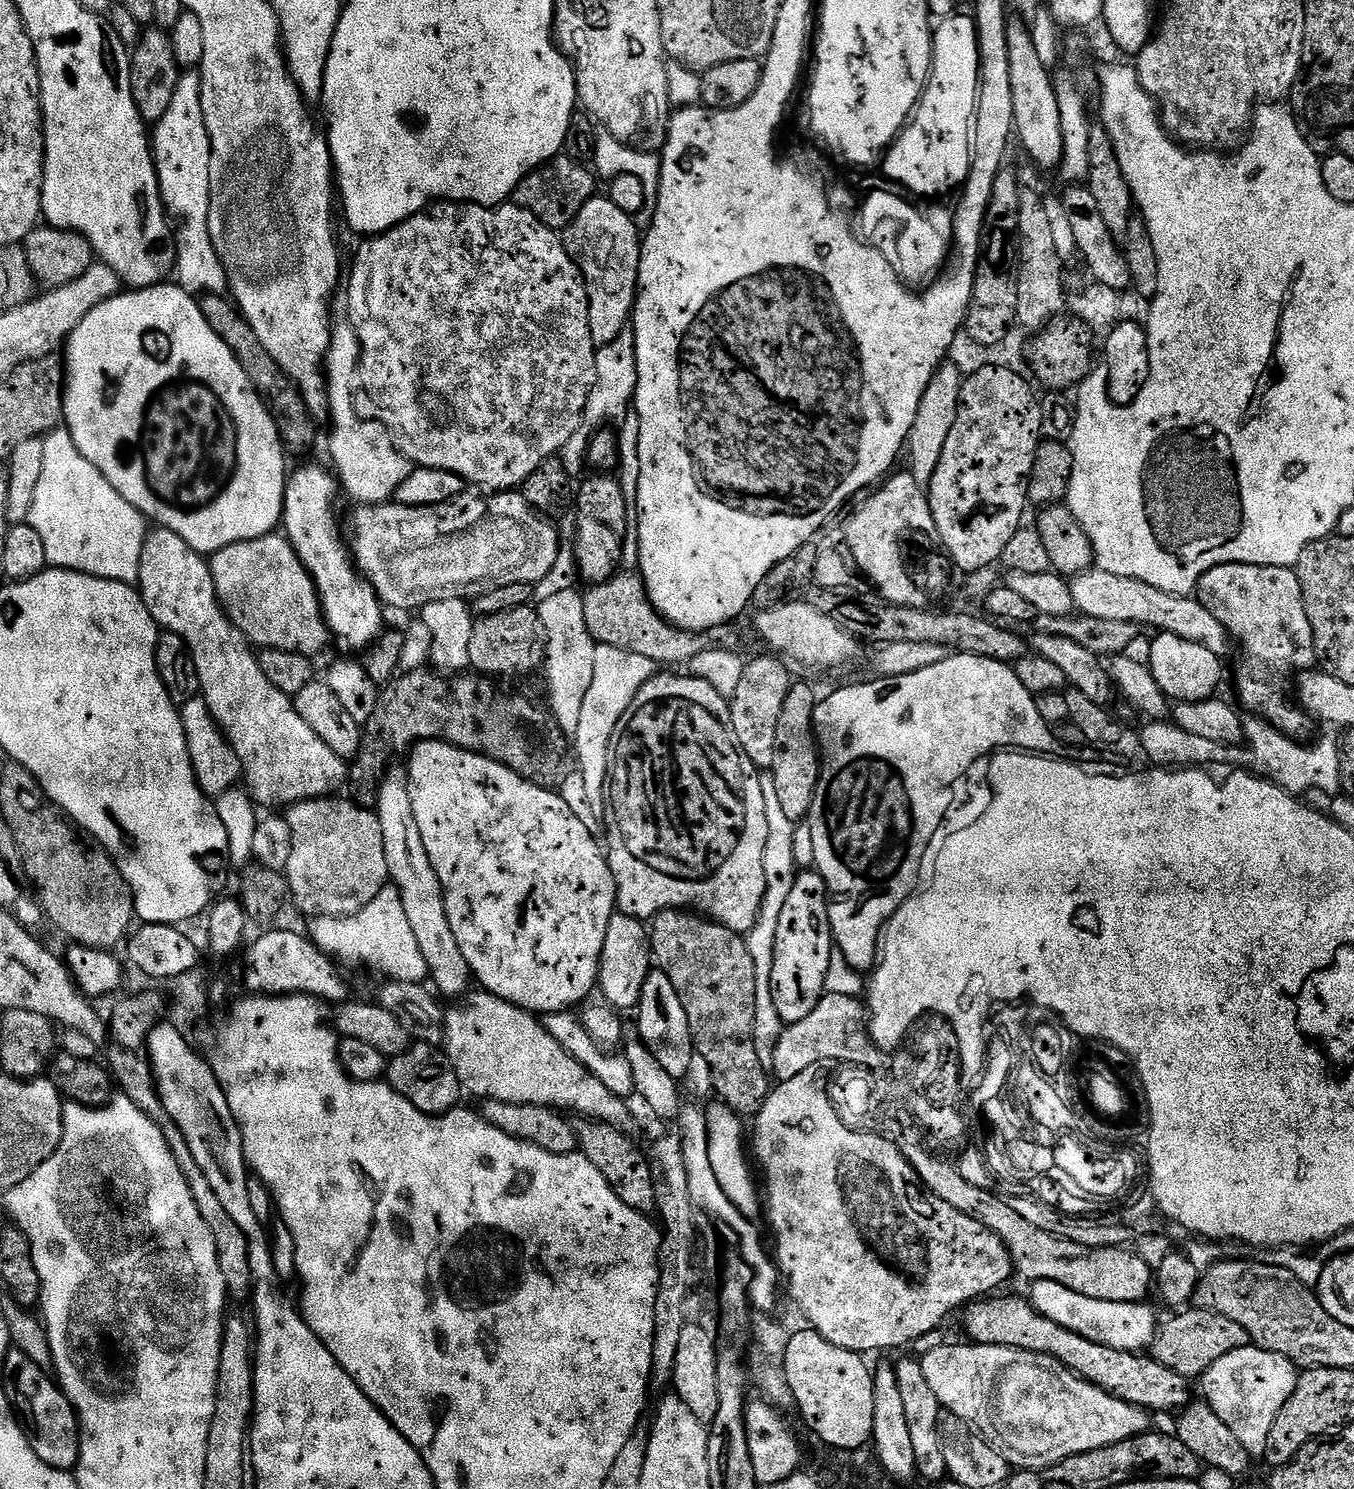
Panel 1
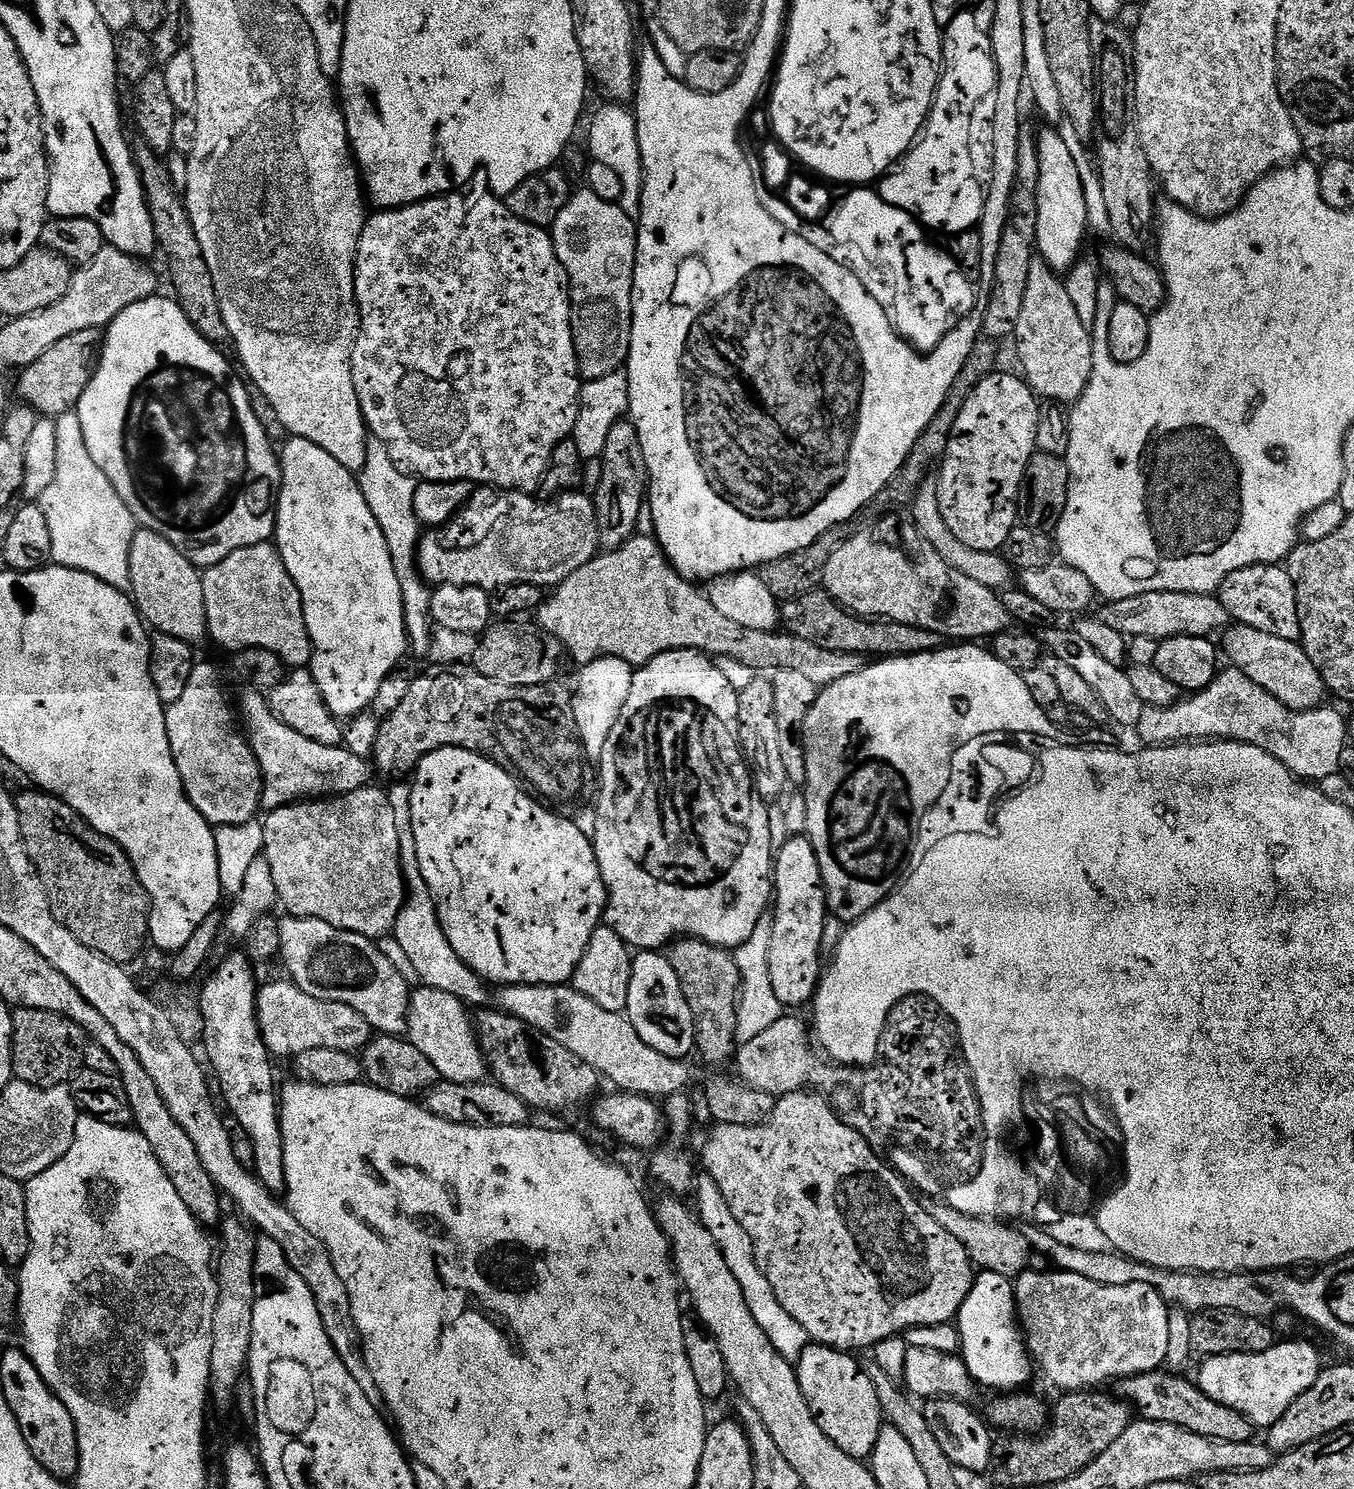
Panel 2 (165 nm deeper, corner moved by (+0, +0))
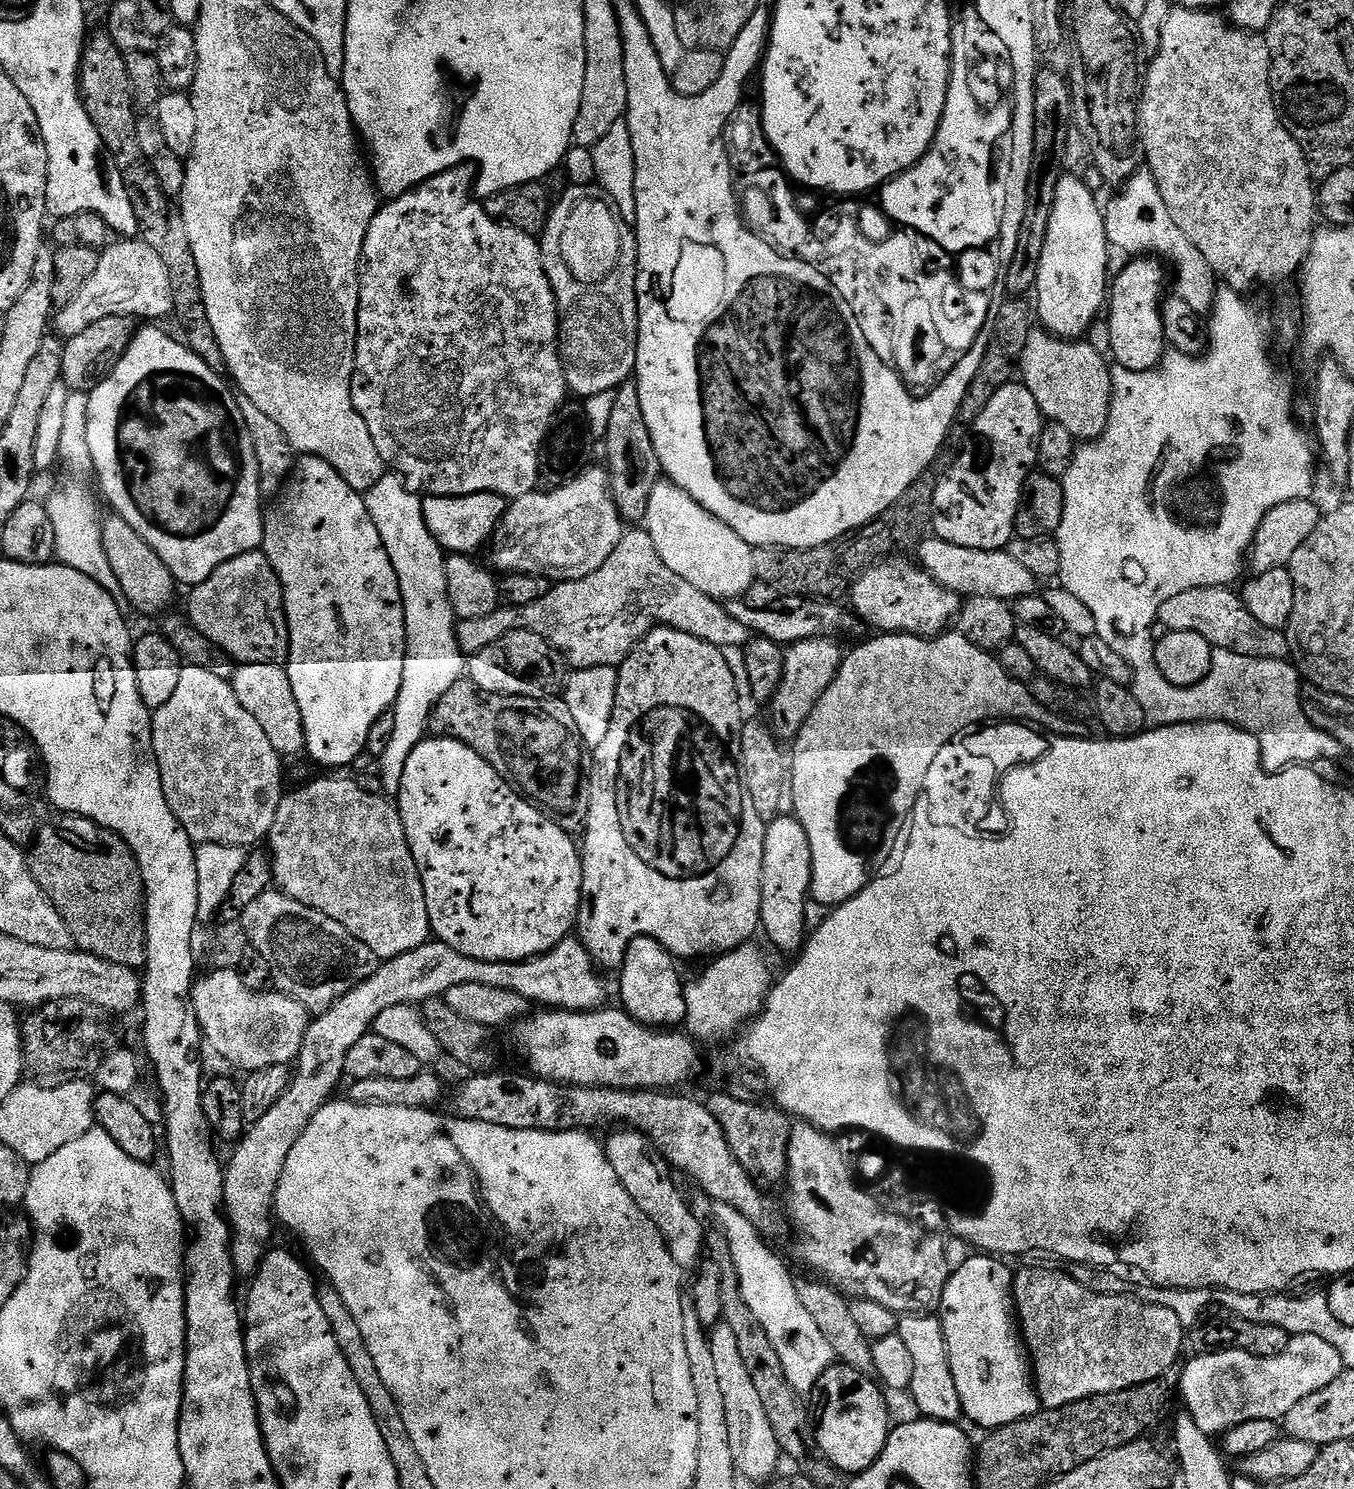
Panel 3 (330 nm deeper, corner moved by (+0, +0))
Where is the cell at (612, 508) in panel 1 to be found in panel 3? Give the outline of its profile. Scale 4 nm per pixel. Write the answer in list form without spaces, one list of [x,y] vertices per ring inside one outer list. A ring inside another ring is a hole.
[[[635,383],[622,384],[615,391],[617,397],[611,411],[609,430],[602,439],[609,455],[606,465],[608,482],[620,516],[626,522],[640,522],[646,514],[646,506],[650,506],[650,494],[662,473],[654,442],[650,442],[650,430],[646,430],[646,418],[642,418],[642,402],[638,402]]]

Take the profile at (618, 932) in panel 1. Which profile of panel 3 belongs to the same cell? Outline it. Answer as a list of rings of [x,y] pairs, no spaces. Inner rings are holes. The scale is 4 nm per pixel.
[[[579,938],[563,940],[541,956],[518,962],[482,962],[478,958],[466,958],[466,954],[458,954],[450,946],[439,942],[429,942],[410,950],[406,954],[398,954],[398,958],[383,961],[366,982],[359,984],[354,990],[347,992],[330,1010],[319,1013],[309,1023],[308,1033],[298,1057],[298,1063],[291,1077],[291,1084],[282,1094],[277,1104],[251,1125],[240,1137],[232,1152],[232,1161],[227,1161],[224,1173],[224,1213],[232,1225],[232,1261],[236,1267],[237,1277],[255,1277],[260,1269],[264,1256],[273,1247],[272,1224],[274,1225],[274,1209],[276,1207],[276,1187],[286,1170],[286,1158],[290,1158],[290,1150],[294,1150],[294,1142],[302,1138],[306,1126],[310,1126],[310,1118],[318,1114],[322,1105],[337,1095],[336,1087],[340,1079],[345,1079],[346,1054],[358,1042],[358,1038],[372,1032],[372,1024],[384,1010],[390,1006],[410,1004],[419,1006],[430,998],[443,996],[454,986],[466,986],[466,982],[476,982],[478,986],[490,986],[498,990],[510,990],[514,994],[522,994],[522,998],[532,1006],[543,1006],[548,1010],[561,1012],[594,1012],[605,1007],[608,992],[604,989],[604,980],[599,976],[598,965],[586,950]]]

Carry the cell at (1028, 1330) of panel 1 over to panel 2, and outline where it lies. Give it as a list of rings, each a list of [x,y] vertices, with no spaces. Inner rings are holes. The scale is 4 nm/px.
[[[1171,1370],[1128,1376],[1119,1381],[1118,1392],[1143,1419],[1173,1424],[1211,1440],[1246,1442],[1253,1439],[1254,1426],[1245,1413],[1230,1410],[1230,1406],[1222,1406],[1222,1402],[1214,1402],[1214,1398],[1206,1395],[1193,1381],[1191,1384],[1190,1381],[1183,1380],[1182,1376]]]

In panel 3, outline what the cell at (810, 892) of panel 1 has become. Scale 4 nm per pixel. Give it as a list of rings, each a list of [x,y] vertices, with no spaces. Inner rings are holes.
[[[795,815],[777,816],[774,820],[767,821],[764,829],[764,853],[762,854],[762,906],[760,907],[760,926],[763,935],[768,935],[768,940],[780,952],[799,953],[806,943],[804,932],[804,915],[810,905],[812,891],[812,851],[810,838],[806,838],[806,830],[802,822]]]

